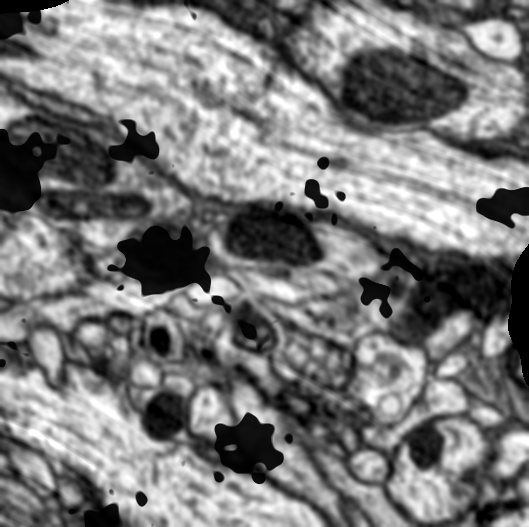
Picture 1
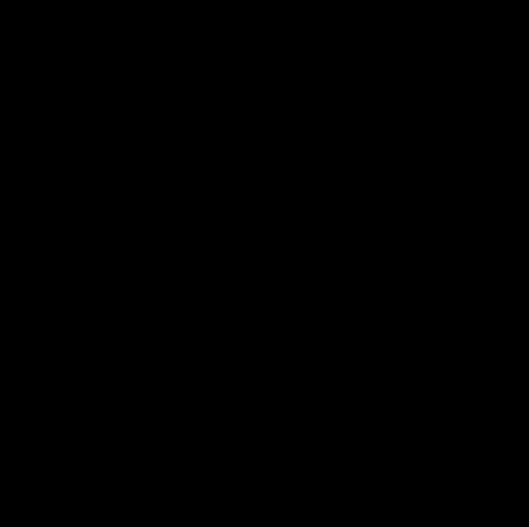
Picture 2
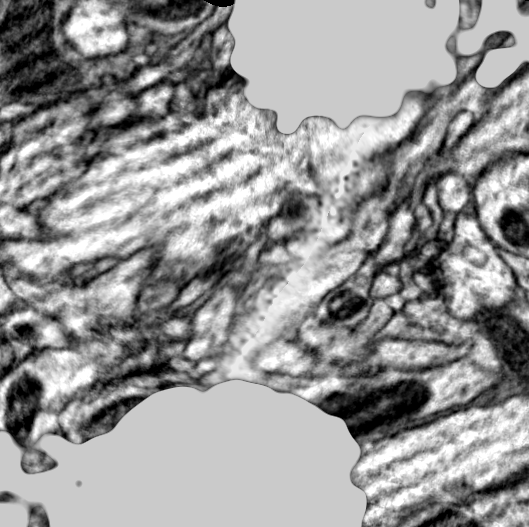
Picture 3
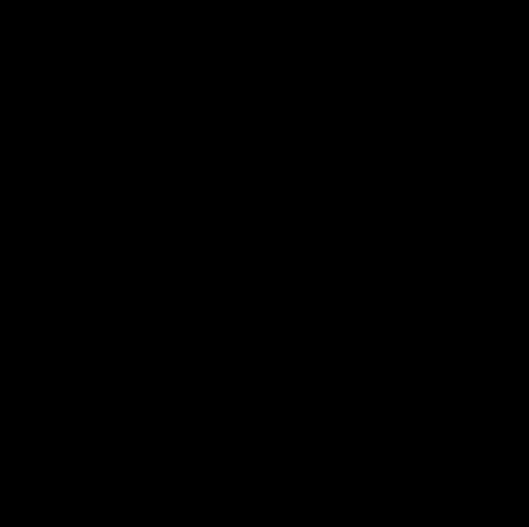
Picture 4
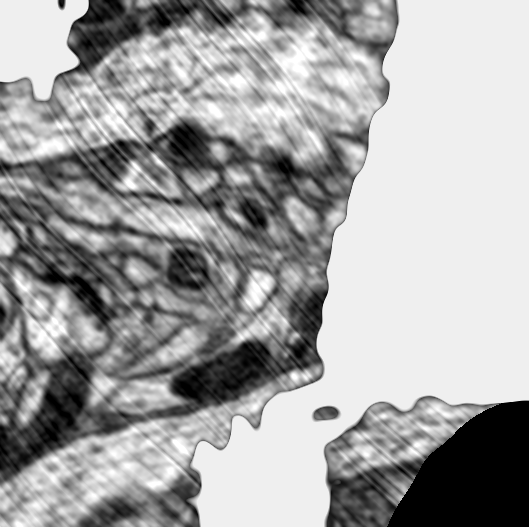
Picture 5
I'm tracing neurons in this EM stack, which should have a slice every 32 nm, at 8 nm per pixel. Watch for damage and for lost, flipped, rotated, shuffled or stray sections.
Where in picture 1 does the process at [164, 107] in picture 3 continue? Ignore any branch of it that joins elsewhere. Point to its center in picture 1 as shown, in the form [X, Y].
[34, 470]

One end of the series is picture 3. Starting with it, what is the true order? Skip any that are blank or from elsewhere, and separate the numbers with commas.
3, 5, 1

